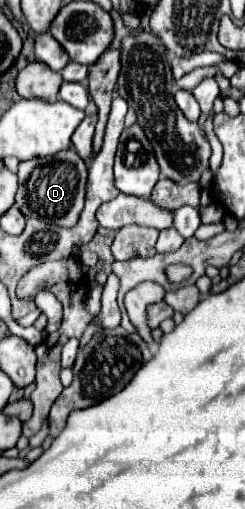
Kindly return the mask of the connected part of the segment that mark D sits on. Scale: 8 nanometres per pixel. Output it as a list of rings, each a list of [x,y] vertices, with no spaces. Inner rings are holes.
[[[64,150],[58,156],[48,158],[36,158],[20,162],[18,166],[18,194],[16,194],[16,206],[22,210],[26,218],[38,218],[42,222],[54,222],[58,226],[74,226],[78,222],[78,216],[84,208],[84,186],[86,186],[86,164],[74,150]]]

